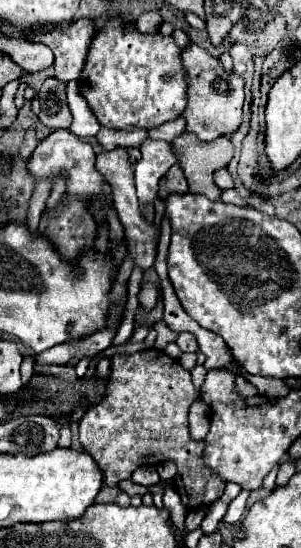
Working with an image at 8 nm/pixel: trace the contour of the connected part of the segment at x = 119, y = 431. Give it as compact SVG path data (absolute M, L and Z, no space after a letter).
M142 350L136 354L116 354L116 362L112 366L112 378L106 386L106 394L102 404L96 404L86 410L80 420L80 442L84 450L102 466L104 482L108 486L116 486L120 480L130 478L130 474L140 466L158 466L168 460L176 460L176 490L182 496L190 496L192 500L182 500L188 510L196 510L200 506L208 506L224 494L224 482L204 466L202 452L204 442L192 440L188 434L188 408L196 398L196 390L190 380L190 372L186 372L178 360L166 356L162 350Z

